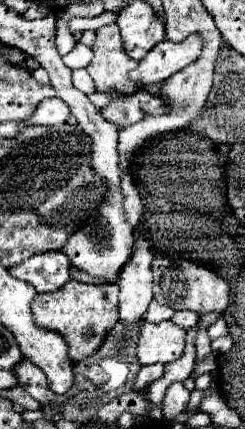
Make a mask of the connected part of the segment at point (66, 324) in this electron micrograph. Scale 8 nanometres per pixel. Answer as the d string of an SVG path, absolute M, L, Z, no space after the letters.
M68 280L62 288L36 296L32 300L32 314L38 326L60 332L70 346L72 362L80 362L102 346L104 336L118 322L118 286L116 282L84 284Z

